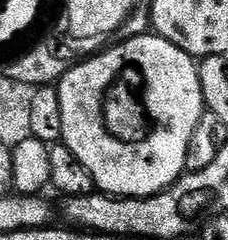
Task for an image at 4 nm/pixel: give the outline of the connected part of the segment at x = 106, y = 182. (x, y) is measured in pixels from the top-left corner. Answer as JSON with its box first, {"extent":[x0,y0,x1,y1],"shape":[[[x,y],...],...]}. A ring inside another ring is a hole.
{"extent":[57,32,206,198],"shape":[[[146,32],[146,34],[138,33],[131,39],[125,41],[118,41],[115,46],[102,49],[100,52],[86,57],[84,60],[78,61],[76,65],[70,68],[57,86],[57,95],[59,96],[59,108],[63,112],[63,132],[61,133],[61,142],[67,147],[71,148],[71,152],[79,160],[79,164],[83,164],[83,168],[87,168],[87,172],[91,172],[93,177],[93,185],[100,193],[112,194],[115,198],[152,198],[153,195],[161,193],[163,190],[168,190],[182,174],[186,173],[185,161],[187,160],[187,148],[191,144],[191,132],[195,132],[195,128],[199,124],[199,120],[206,114],[205,97],[203,96],[203,88],[201,87],[201,72],[198,63],[195,61],[193,55],[183,52],[175,44],[171,44],[166,38],[160,38],[158,34]],[[129,64],[129,130],[125,130],[125,136],[107,136],[99,124],[99,108],[81,108],[81,106],[99,106],[99,104],[81,104],[81,102],[97,102],[101,96],[101,90],[105,88],[105,84],[115,76],[115,72],[123,66]],[[81,74],[87,74],[89,84],[87,90],[89,94],[81,94]]]}

